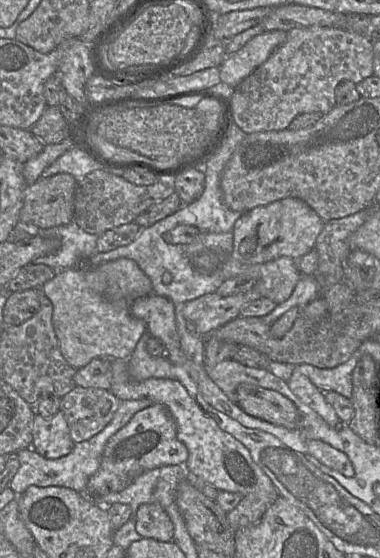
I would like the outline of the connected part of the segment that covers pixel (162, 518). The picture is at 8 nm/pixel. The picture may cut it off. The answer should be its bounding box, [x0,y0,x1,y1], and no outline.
[135,503,173,542]

